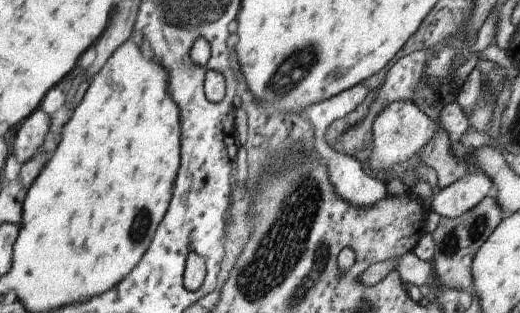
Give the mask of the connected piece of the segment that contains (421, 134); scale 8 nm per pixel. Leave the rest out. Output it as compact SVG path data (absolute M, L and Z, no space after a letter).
M395 101L387 105L385 109L381 109L381 113L373 121L373 149L367 155L370 167L374 171L389 171L395 165L405 163L415 153L420 153L435 137L435 133L441 129L439 125L440 123L430 119L417 105L407 101Z

